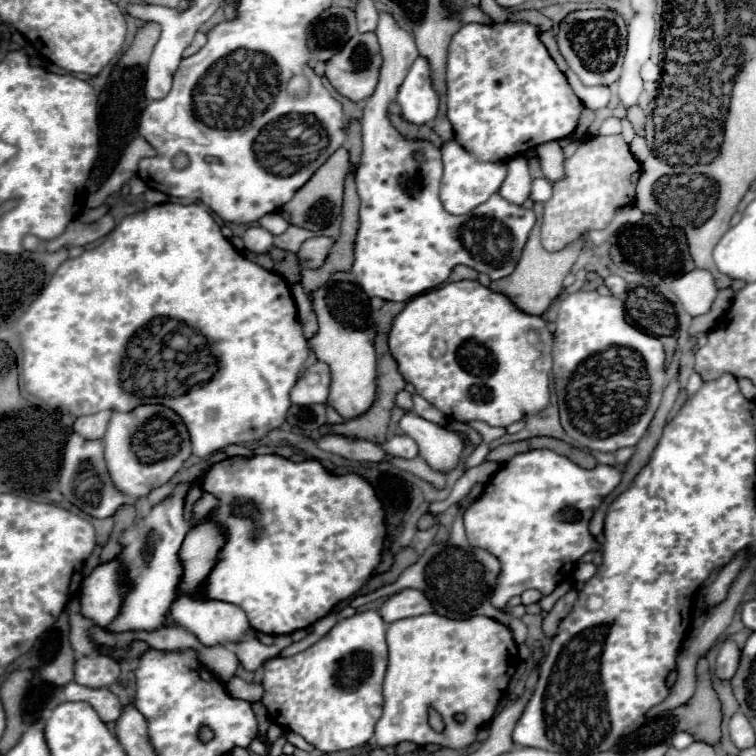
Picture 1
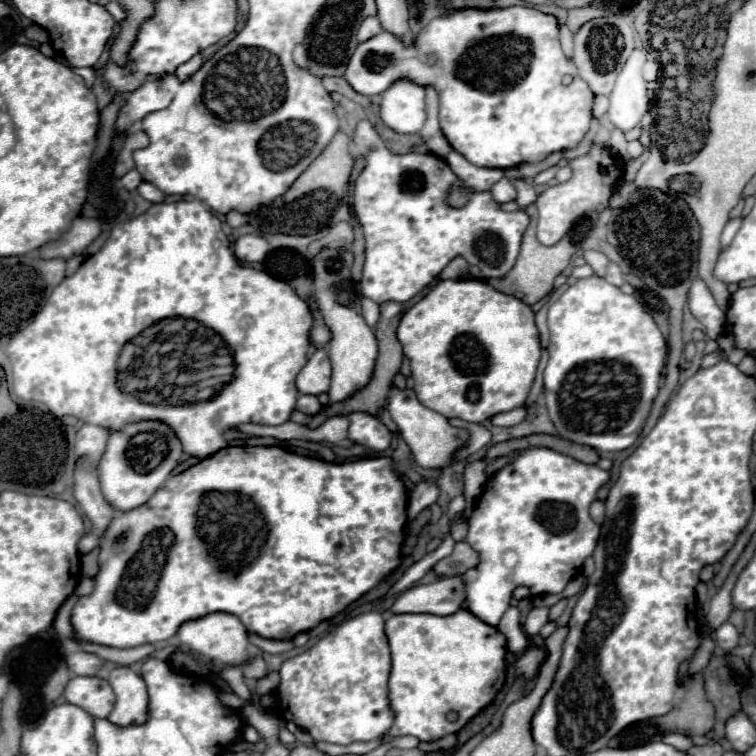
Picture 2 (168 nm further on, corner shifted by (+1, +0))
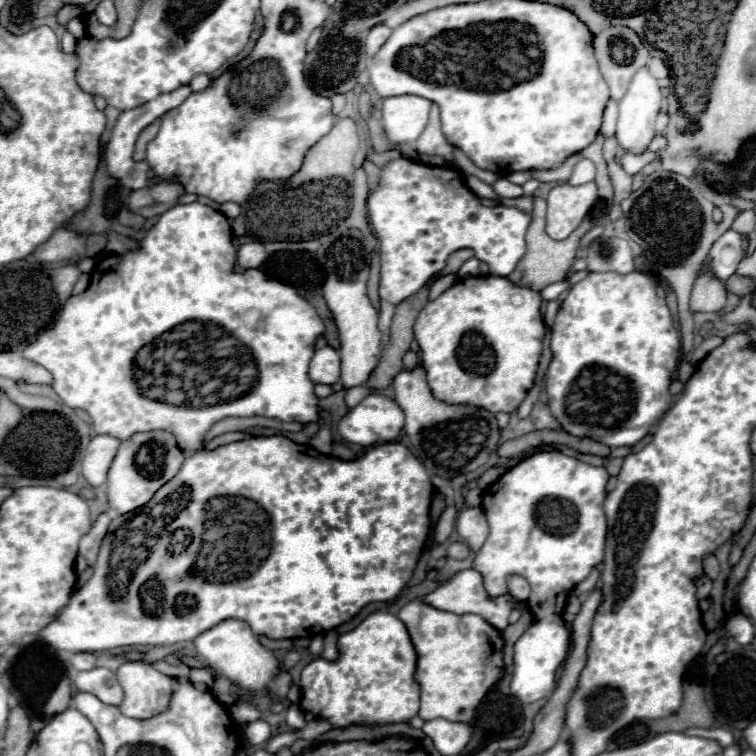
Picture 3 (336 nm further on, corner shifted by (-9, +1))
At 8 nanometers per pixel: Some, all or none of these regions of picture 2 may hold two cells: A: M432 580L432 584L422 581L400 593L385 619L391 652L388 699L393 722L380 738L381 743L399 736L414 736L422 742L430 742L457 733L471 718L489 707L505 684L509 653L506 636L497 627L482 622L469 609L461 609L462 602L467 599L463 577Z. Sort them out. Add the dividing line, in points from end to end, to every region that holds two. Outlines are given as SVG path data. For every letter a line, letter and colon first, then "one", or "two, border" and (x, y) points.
A: two, border (461, 609), (447, 615), (424, 612), (388, 614)

